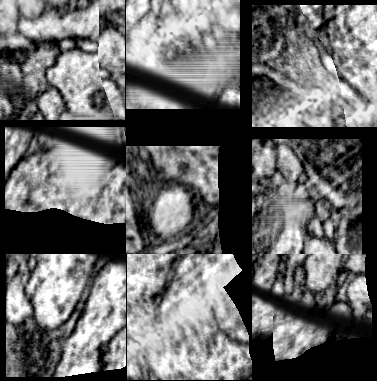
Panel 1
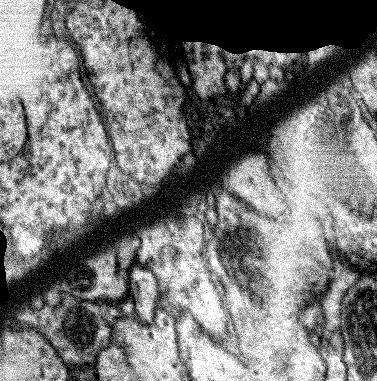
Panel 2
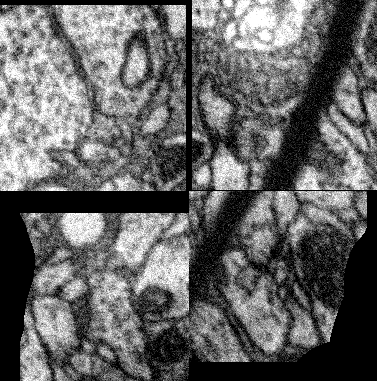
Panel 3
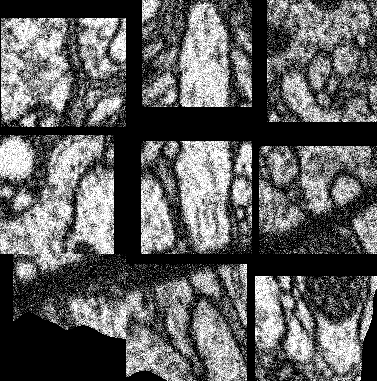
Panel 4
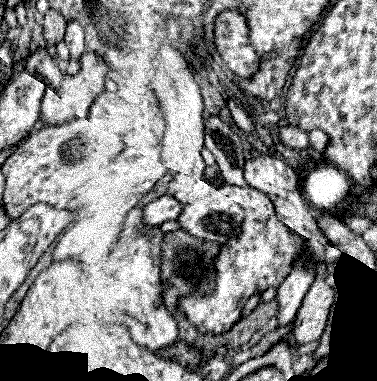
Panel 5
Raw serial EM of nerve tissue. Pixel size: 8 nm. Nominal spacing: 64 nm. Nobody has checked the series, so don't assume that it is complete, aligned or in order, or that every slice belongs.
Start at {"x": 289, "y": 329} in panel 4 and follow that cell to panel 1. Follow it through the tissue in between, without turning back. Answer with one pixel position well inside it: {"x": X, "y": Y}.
{"x": 16, "y": 309}

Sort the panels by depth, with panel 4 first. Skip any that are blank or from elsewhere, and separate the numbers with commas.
4, 5, 3, 1, 2

